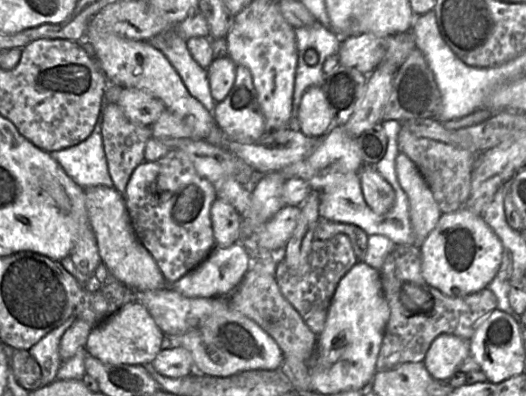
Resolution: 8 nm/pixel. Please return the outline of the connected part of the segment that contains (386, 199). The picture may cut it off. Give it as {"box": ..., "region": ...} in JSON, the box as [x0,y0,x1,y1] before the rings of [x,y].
{"box":[359,164,395,215],"region":[[[364,164],[359,171],[364,200],[378,215],[388,213],[395,202],[395,192],[391,185],[376,170],[375,166]]]}

